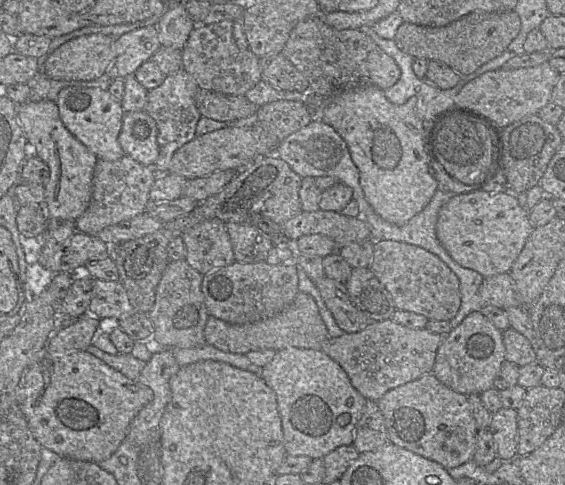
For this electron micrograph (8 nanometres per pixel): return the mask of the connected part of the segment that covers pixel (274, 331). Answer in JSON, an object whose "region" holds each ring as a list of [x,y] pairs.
{"region":[[[299,291],[285,310],[266,320],[248,324],[230,324],[209,315],[204,328],[204,337],[206,344],[223,352],[246,355],[253,350],[278,351],[287,347],[321,350],[323,342],[330,336],[313,297]]]}

